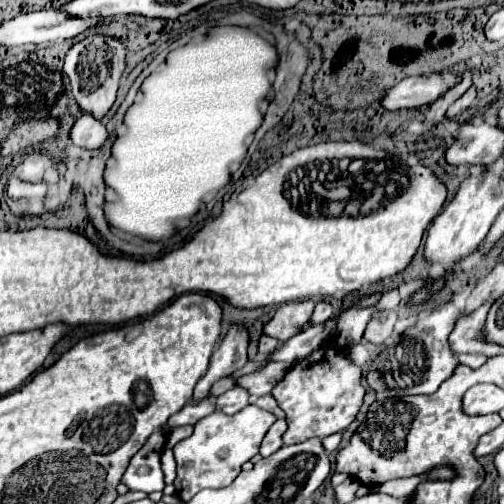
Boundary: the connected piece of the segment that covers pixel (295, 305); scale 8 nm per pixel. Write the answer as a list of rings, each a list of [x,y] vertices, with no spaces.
[[[300,300],[300,302],[288,302],[278,308],[274,318],[264,326],[264,334],[284,342],[298,334],[312,316],[316,302],[314,300]]]

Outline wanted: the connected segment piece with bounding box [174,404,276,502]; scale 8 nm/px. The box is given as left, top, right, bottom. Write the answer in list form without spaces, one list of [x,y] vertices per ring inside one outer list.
[[[248,404],[234,416],[212,412],[194,424],[192,436],[180,440],[174,446],[174,456],[178,464],[178,476],[174,480],[176,494],[182,502],[192,500],[198,492],[206,488],[224,488],[240,474],[240,466],[258,454],[260,442],[268,428],[276,422],[272,412],[266,412],[254,404]]]

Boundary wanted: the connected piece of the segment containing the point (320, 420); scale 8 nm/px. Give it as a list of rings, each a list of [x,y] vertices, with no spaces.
[[[322,344],[318,352],[312,352],[306,360],[298,360],[298,364],[290,366],[272,390],[278,406],[286,412],[288,430],[284,434],[284,444],[298,444],[314,436],[326,438],[334,432],[346,430],[348,424],[354,422],[364,402],[364,394],[362,368],[354,366],[352,360],[348,360],[346,350],[338,344]]]

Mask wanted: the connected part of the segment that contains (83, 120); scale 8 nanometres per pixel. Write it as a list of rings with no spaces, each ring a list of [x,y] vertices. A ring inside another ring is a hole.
[[[88,112],[82,114],[74,128],[70,130],[70,140],[76,146],[82,148],[100,148],[108,138],[108,130],[106,124],[102,120],[94,120],[94,116],[90,116]]]

